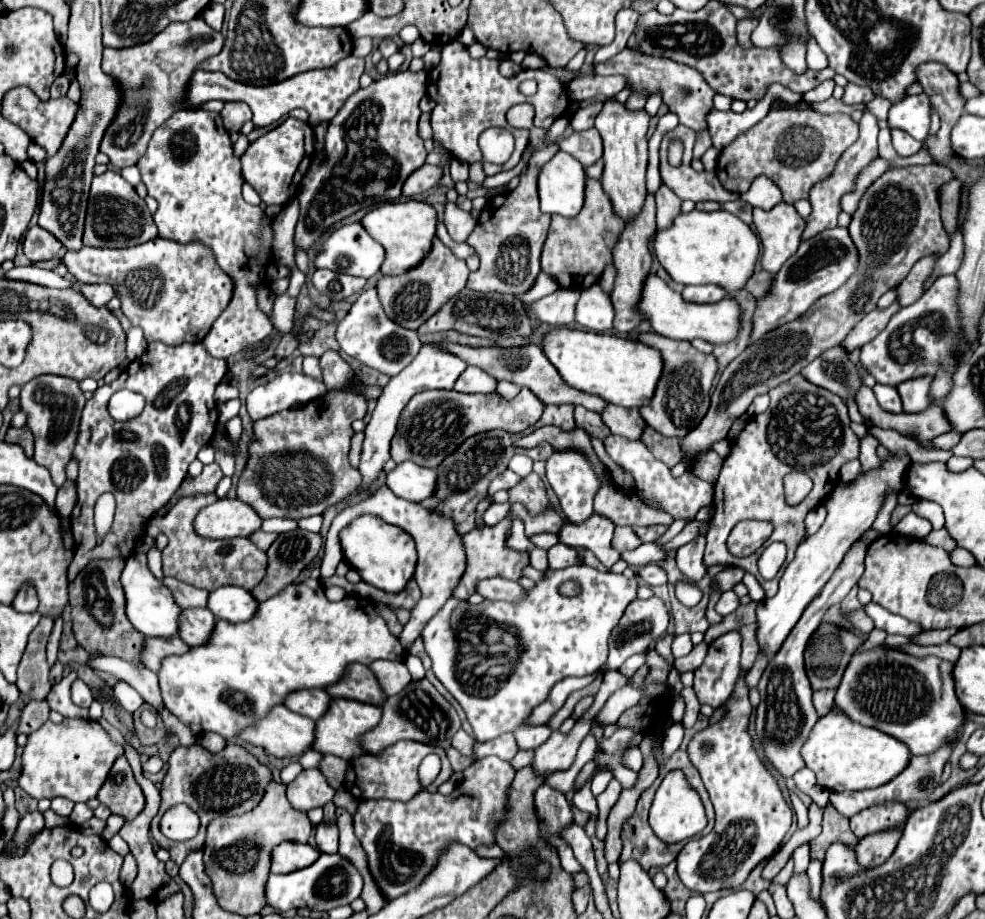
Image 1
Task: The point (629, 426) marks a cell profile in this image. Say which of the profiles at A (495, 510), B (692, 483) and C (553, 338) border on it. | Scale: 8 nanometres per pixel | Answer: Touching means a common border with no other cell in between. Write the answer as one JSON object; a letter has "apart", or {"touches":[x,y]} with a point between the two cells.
{"A":"apart","B":{"touches":[625,436]},"C":{"touches":[623,406]}}

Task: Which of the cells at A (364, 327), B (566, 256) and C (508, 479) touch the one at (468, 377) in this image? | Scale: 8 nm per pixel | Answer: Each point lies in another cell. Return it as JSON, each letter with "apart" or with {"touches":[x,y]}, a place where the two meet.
{"A":"apart","B":"apart","C":"apart"}

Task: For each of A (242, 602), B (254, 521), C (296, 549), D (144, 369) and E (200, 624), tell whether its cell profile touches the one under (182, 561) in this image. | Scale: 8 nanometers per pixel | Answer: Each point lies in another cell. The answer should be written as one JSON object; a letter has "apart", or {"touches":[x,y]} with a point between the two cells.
{"A":{"touches":[229,585]},"B":{"touches":[195,515]},"C":{"touches":[264,572]},"D":{"touches":[148,521]},"E":"apart"}

